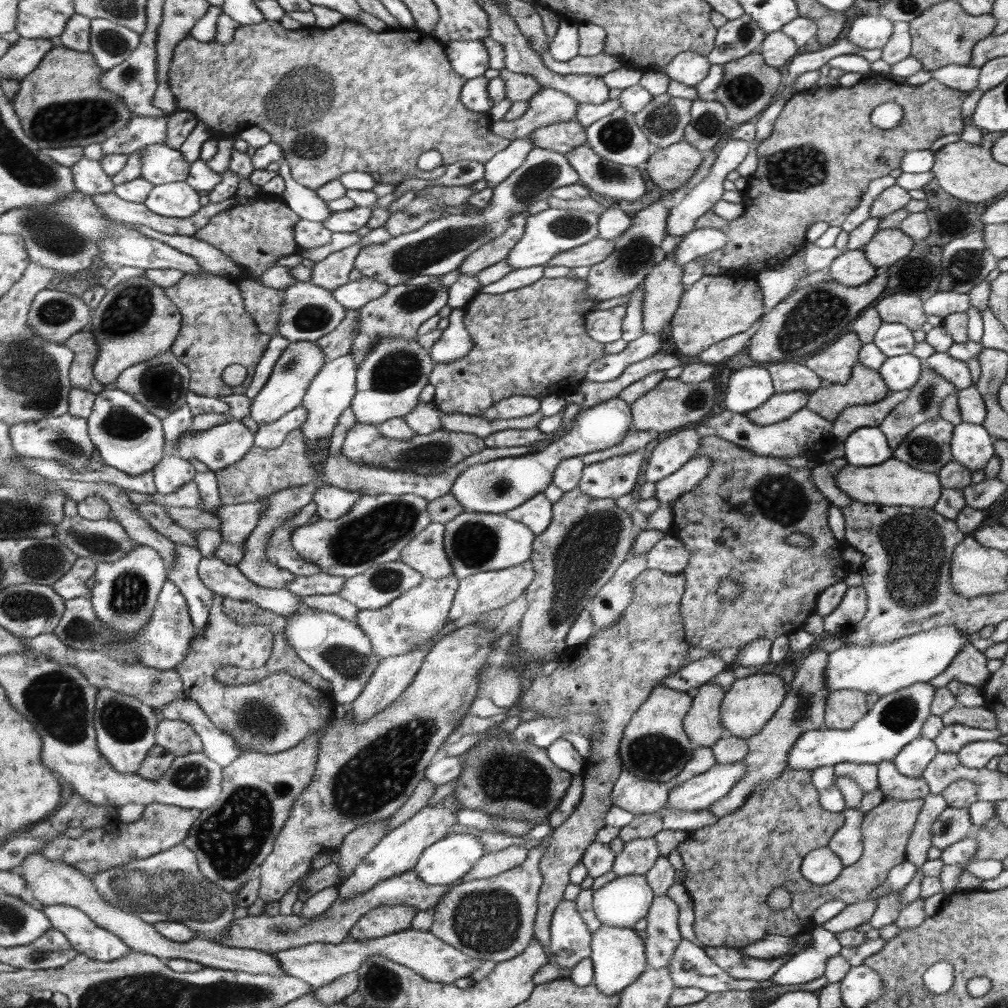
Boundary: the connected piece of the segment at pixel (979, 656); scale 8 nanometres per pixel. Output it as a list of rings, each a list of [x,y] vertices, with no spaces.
[[[966,644],[956,654],[956,658],[950,662],[950,666],[937,677],[934,677],[930,683],[938,688],[945,687],[952,680],[958,680],[958,682],[963,682],[964,684],[984,688],[990,675],[987,658],[984,653],[974,645]]]

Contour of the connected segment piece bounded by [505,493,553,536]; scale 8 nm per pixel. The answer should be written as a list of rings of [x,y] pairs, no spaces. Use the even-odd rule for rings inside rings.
[[[537,493],[536,496],[530,498],[524,504],[508,510],[505,514],[506,517],[528,526],[529,530],[534,532],[536,536],[545,532],[548,528],[552,520],[552,506],[553,503],[548,500],[544,493]]]

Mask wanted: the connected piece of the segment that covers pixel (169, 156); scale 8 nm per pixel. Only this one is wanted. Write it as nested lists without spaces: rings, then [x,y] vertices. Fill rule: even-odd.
[[[163,143],[150,144],[142,152],[140,177],[156,186],[168,182],[185,181],[190,172],[190,164],[191,162],[188,162],[179,150]]]

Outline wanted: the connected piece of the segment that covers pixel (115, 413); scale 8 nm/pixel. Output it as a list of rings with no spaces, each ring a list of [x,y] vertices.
[[[107,387],[96,395],[92,414],[87,418],[88,434],[104,464],[128,476],[150,472],[163,457],[164,429],[162,420],[150,414],[142,404],[125,391]]]

